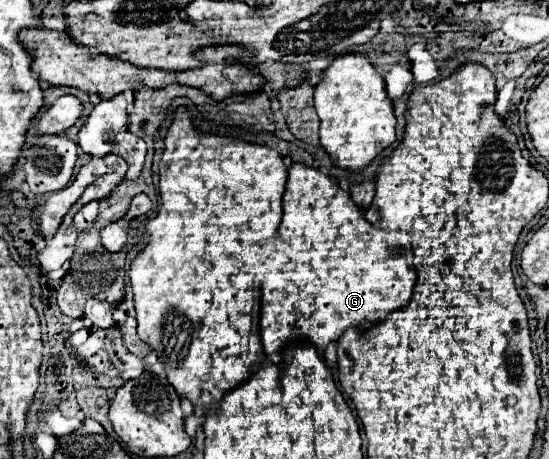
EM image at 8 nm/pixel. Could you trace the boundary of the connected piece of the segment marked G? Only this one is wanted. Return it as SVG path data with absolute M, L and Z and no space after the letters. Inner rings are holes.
M179 107L173 113L173 123L171 123L171 127L167 131L167 137L163 141L165 141L165 151L163 151L163 157L161 157L161 163L159 163L159 177L163 177L163 185L159 185L161 209L159 209L159 213L155 217L147 219L147 223L145 223L147 243L137 253L137 257L131 261L129 277L131 277L133 297L135 297L139 337L149 347L153 347L157 351L159 359L165 363L167 379L171 381L171 385L175 385L175 391L179 395L185 395L187 399L191 399L193 405L201 405L203 409L215 407L219 403L219 399L229 389L233 389L239 383L247 381L251 377L251 373L255 373L255 369L259 369L261 361L265 359L265 353L273 363L279 363L281 361L279 351L283 347L287 347L287 345L293 345L297 339L313 343L317 347L317 351L323 353L325 347L329 345L329 341L337 341L337 337L343 333L343 329L347 329L351 325L369 327L369 325L385 319L387 313L407 305L407 301L411 299L417 275L415 275L415 267L413 267L413 251L411 251L409 235L405 231L399 231L399 229L395 231L395 229L373 227L363 217L361 207L355 205L351 195L347 191L343 191L335 181L331 181L319 169L307 167L303 163L293 163L289 167L289 177L287 177L285 161L277 151L273 151L267 145L247 143L243 139L235 139L235 137L229 137L229 135L197 131L187 107ZM183 253L191 253L191 255L185 259ZM259 285L261 285L261 317L259 317ZM171 309L175 309L177 313L181 313L185 317L189 317L187 313L191 313L191 321L171 321ZM259 327L261 327L263 347L261 347L261 341L259 341Z

